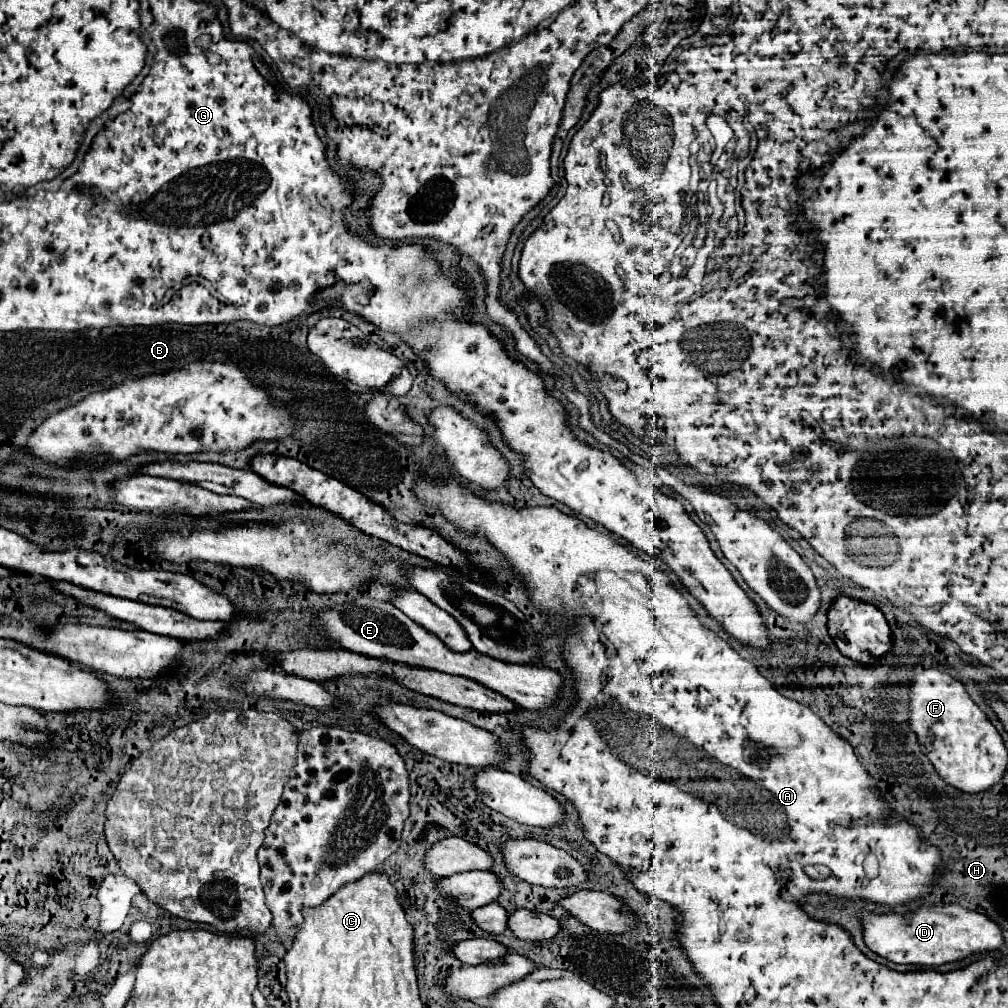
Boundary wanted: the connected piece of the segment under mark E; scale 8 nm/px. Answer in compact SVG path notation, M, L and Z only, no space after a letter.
M370 597L356 599L352 603L342 603L330 611L318 615L318 625L324 627L324 637L340 643L344 649L370 655L370 657L388 657L396 663L418 665L426 669L436 669L442 673L454 673L468 679L474 679L488 689L508 697L516 705L534 711L546 711L560 699L560 691L564 687L564 677L548 667L518 667L510 663L502 663L482 655L478 651L470 651L466 655L450 651L436 635L418 627L410 617L406 617L392 603L374 601Z

